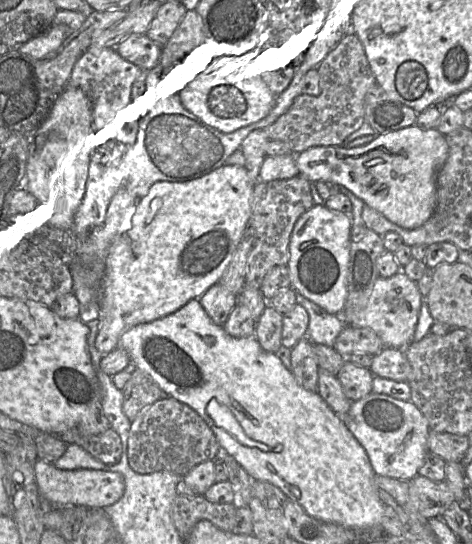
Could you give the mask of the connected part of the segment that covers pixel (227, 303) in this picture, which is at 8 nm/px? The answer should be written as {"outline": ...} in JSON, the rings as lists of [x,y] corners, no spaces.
{"outline":[[[221,283],[209,287],[200,297],[199,301],[212,320],[218,326],[223,326],[237,305],[238,296],[230,292]]]}

